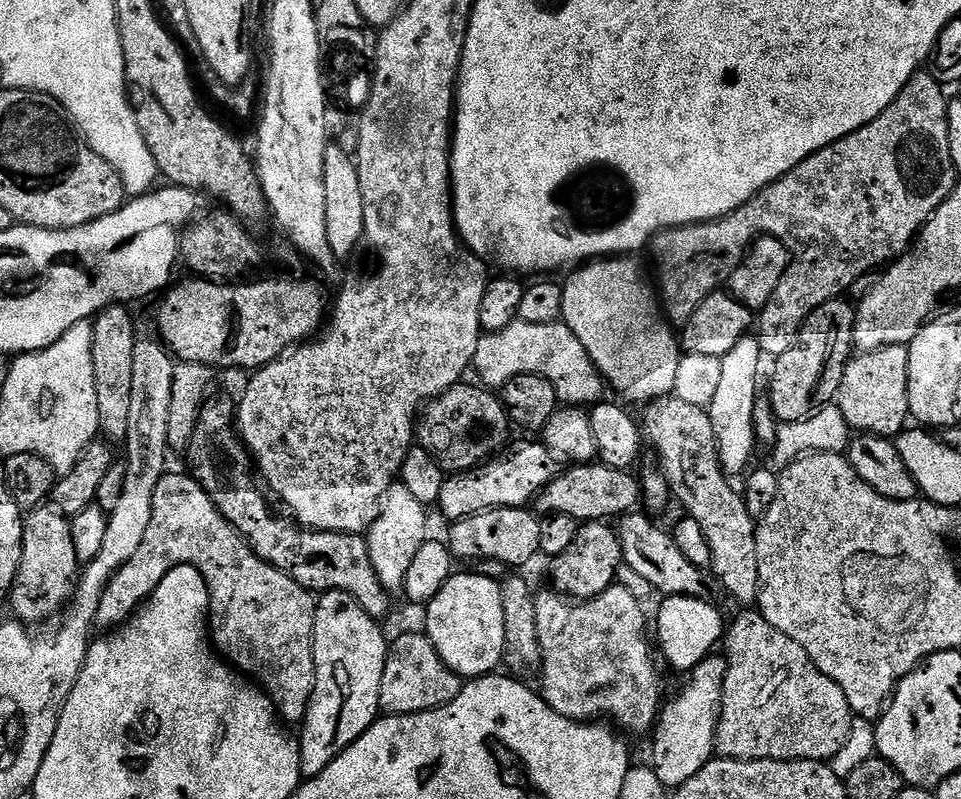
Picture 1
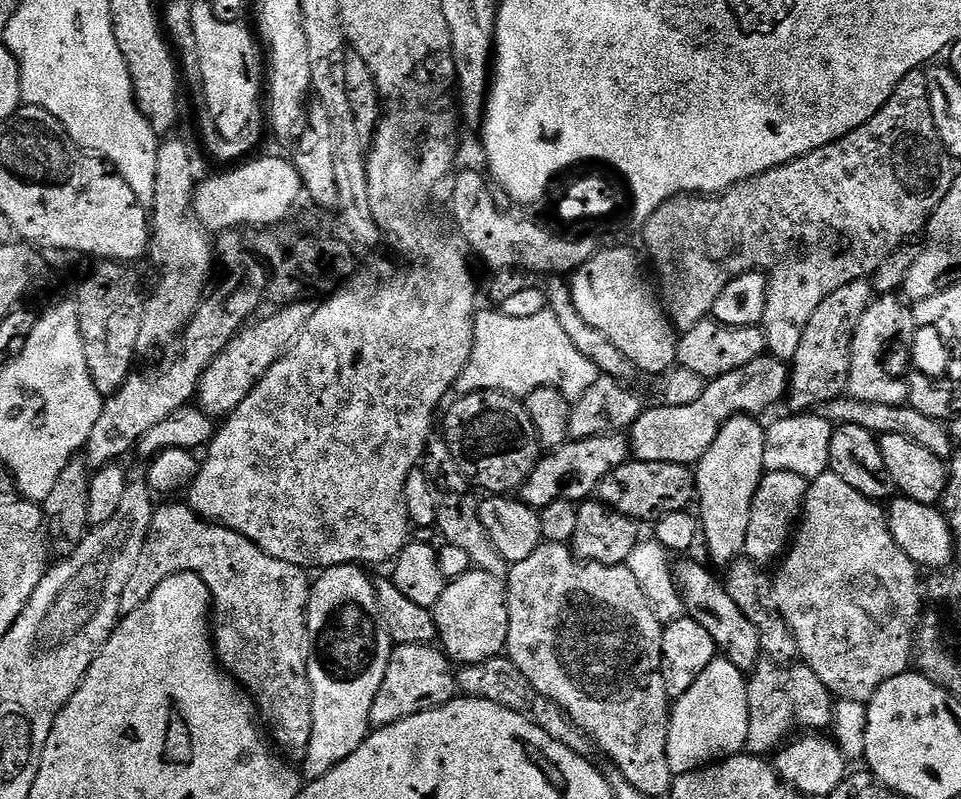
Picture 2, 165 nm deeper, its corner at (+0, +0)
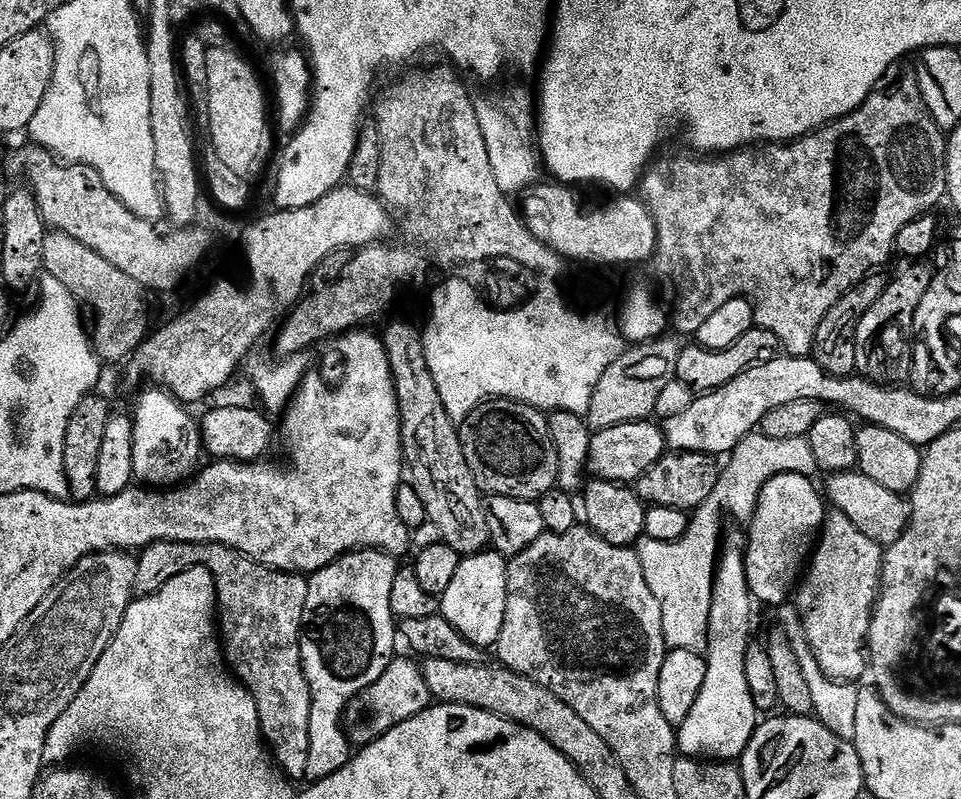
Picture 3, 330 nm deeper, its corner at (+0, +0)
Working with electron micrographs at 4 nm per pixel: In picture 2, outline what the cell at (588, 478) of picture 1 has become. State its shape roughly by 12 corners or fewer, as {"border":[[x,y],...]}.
{"border":[[630,458],[598,498],[637,522],[696,500],[693,469]]}

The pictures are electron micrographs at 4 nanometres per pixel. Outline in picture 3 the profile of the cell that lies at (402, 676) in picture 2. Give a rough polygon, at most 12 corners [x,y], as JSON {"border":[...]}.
{"border":[[403,654],[344,712],[349,744],[372,744],[433,703]]}

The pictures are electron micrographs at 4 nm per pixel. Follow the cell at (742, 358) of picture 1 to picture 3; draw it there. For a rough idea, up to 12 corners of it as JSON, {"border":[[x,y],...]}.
{"border":[[745,533],[712,583],[706,682],[681,757],[732,762],[756,733],[746,682],[756,620]]}

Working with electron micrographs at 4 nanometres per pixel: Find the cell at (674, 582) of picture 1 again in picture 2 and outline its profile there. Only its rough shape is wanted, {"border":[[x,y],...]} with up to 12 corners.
{"border":[[707,563],[678,564],[687,615],[745,674],[762,653],[758,630]]}

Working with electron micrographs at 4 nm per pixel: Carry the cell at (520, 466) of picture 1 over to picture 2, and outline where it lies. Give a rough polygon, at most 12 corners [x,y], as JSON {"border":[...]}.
{"border":[[627,435],[569,439],[518,489],[541,510],[579,505],[630,459]]}

